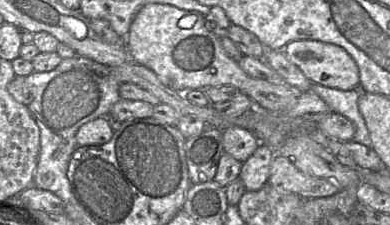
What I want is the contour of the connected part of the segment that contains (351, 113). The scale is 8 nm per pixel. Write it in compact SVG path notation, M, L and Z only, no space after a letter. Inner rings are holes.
M312 84L309 91L322 98L333 113L343 115L354 123L356 128L353 138L354 142L372 147L369 131L358 107L360 89L344 91L319 84Z

